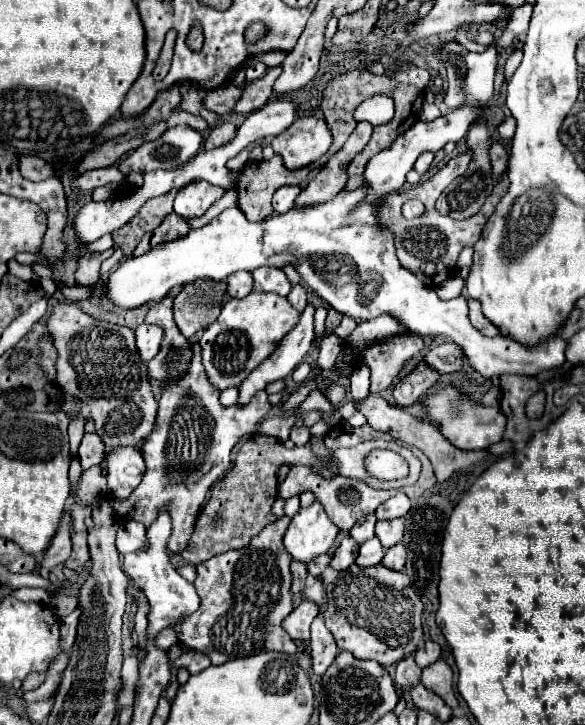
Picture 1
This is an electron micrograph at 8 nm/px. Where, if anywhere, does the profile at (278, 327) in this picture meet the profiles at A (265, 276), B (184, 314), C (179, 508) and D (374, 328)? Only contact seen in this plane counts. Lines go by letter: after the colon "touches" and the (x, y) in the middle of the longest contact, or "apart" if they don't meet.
A: touches (270, 292)
B: touches (211, 323)
C: touches (205, 368)
D: apart

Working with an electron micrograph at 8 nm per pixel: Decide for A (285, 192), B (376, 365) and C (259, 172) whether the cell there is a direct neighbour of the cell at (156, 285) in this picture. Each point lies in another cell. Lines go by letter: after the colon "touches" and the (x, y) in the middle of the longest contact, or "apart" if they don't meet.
A: touches (285, 212)
B: touches (415, 333)
C: touches (252, 221)

